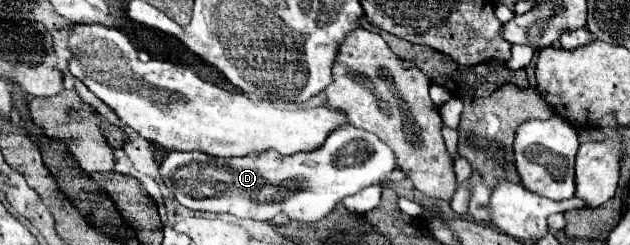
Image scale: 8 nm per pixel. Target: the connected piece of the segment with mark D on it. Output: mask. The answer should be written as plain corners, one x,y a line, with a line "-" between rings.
342,124
322,148
312,152
300,152
292,156
282,156
278,152
260,152
250,154
244,158
210,158
208,154
200,152
168,152
166,158
160,162
160,176
174,198
198,212
212,212
222,214
230,212
238,218
252,218
252,220
300,220
300,222
318,222
322,220
338,202
346,196
360,192
366,186
382,184
384,176
388,176
396,168
394,152
372,132
360,130
352,124

